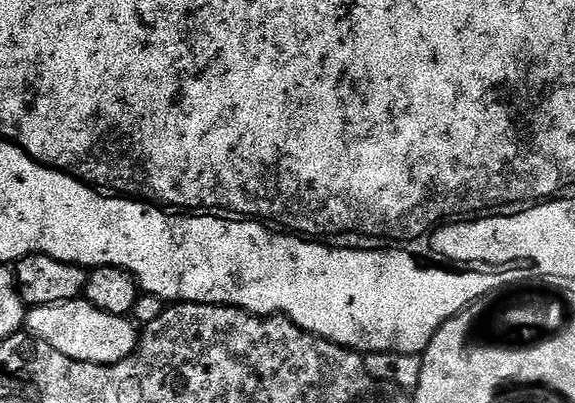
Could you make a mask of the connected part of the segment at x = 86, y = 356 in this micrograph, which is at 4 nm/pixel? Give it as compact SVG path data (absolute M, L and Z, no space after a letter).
M85 300L33 306L25 314L25 330L33 338L45 340L57 352L73 360L108 366L125 360L139 344L140 331L130 317L101 312Z

